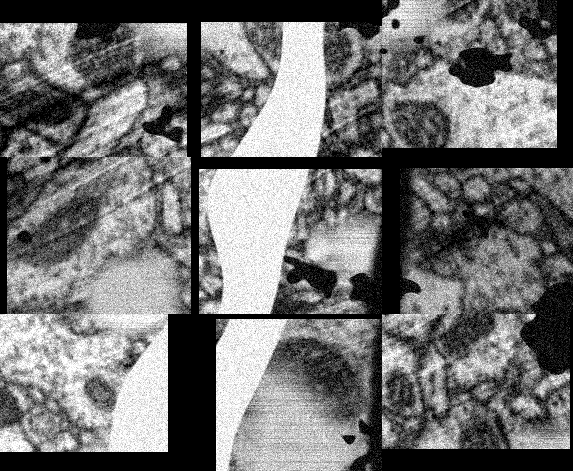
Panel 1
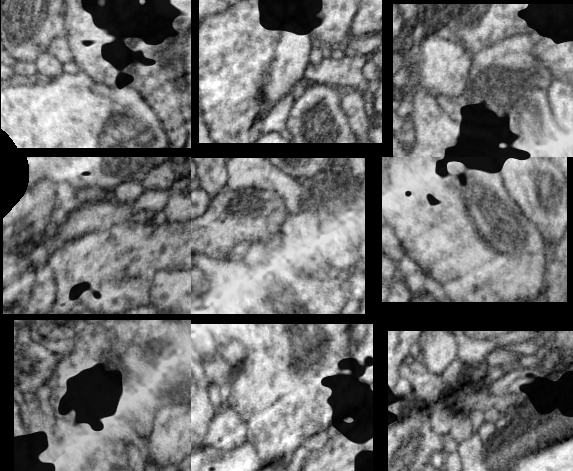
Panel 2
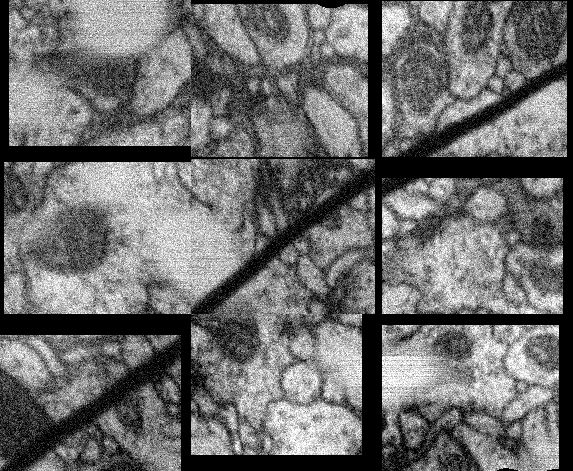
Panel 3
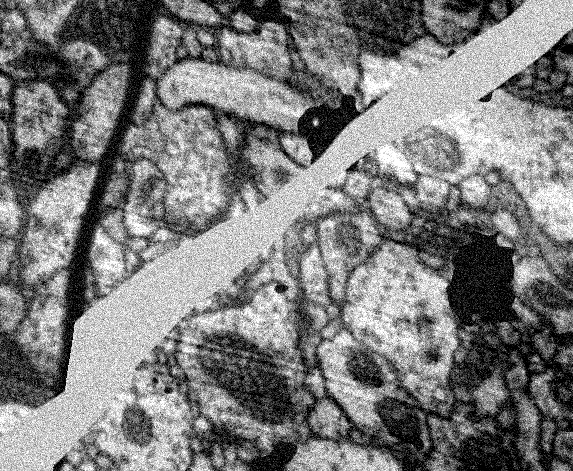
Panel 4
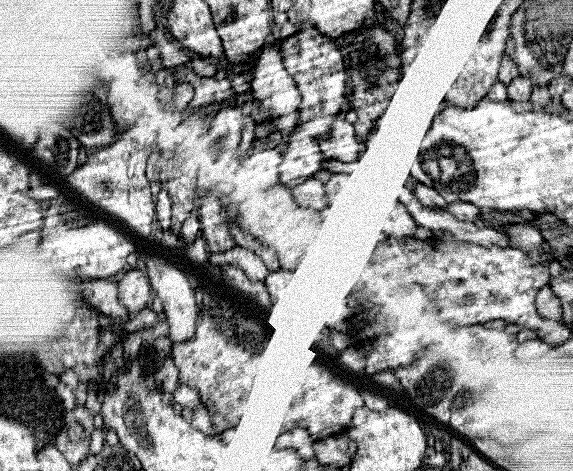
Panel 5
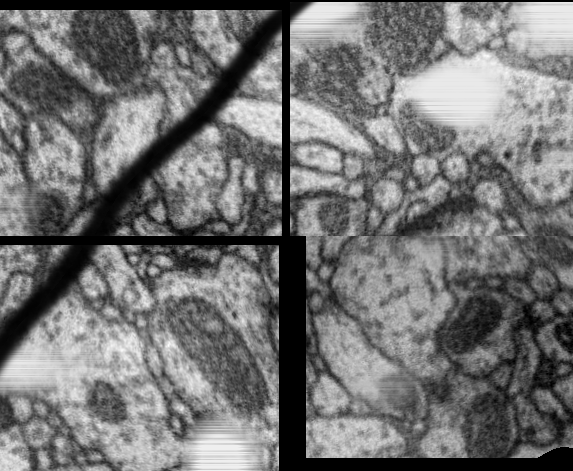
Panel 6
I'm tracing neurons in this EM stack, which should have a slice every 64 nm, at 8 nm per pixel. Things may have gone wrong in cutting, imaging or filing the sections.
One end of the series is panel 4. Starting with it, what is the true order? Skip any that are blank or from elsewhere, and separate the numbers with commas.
4, 6, 1, 3, 5, 2

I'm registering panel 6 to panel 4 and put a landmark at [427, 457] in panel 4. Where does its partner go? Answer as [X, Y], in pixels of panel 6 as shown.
[424, 414]

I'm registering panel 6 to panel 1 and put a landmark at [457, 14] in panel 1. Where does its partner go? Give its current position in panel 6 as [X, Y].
[472, 10]

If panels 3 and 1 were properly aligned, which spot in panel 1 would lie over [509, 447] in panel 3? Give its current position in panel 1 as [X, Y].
[537, 428]

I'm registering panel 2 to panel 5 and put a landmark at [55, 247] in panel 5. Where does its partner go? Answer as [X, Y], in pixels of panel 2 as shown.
[527, 282]

